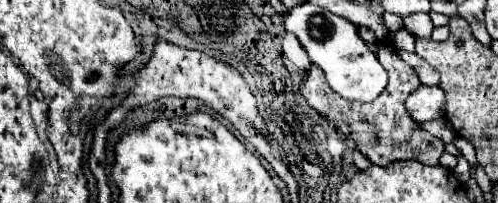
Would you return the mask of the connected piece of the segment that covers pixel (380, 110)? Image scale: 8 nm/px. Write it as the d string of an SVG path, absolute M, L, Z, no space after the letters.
M379 41L379 63L389 73L389 85L387 89L373 101L373 103L351 103L341 99L327 87L325 75L319 67L311 67L305 75L305 81L301 83L301 93L307 99L307 103L317 109L327 121L331 121L345 137L355 141L355 147L373 163L373 165L387 165L397 159L413 159L423 165L437 165L439 155L443 153L443 141L423 131L403 109L405 99L421 85L415 71L403 63L397 55L397 49L391 43Z

